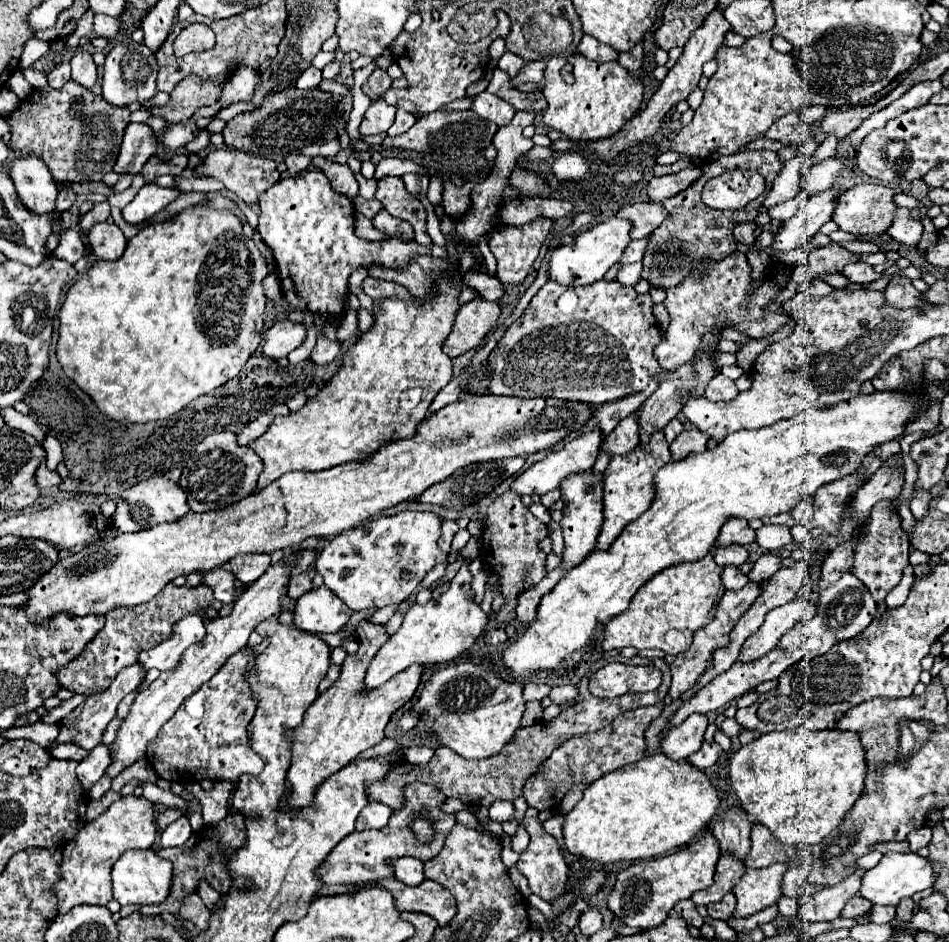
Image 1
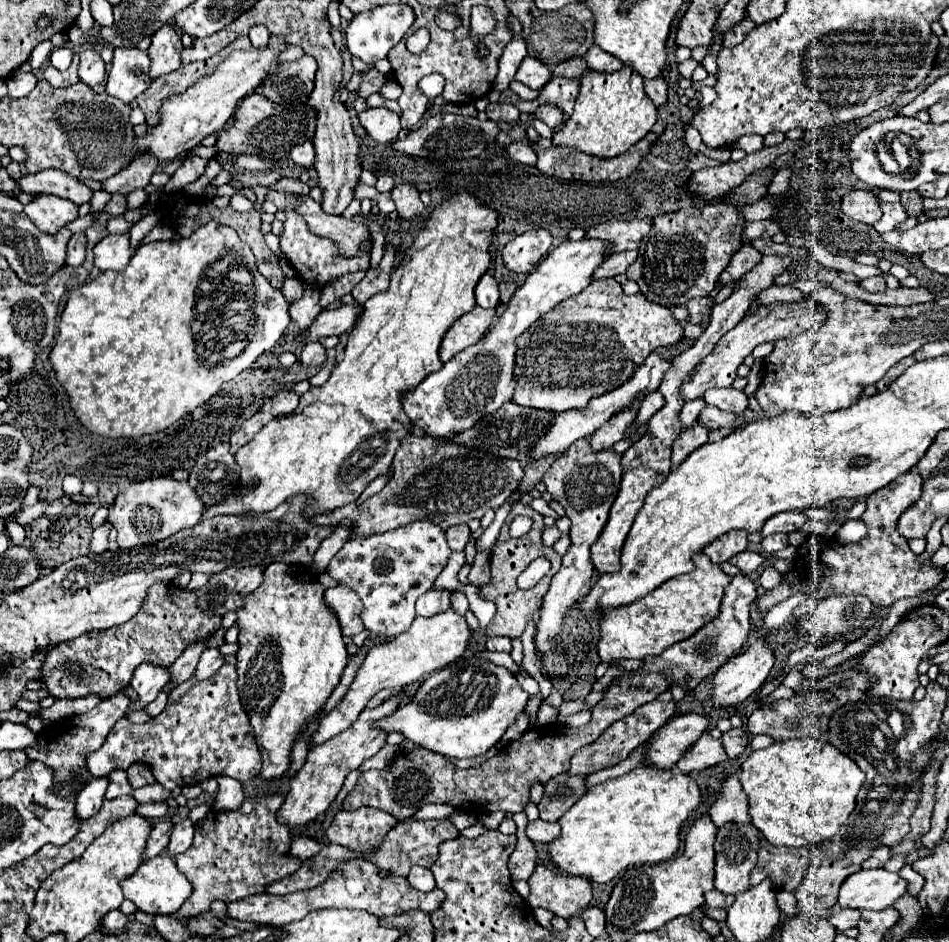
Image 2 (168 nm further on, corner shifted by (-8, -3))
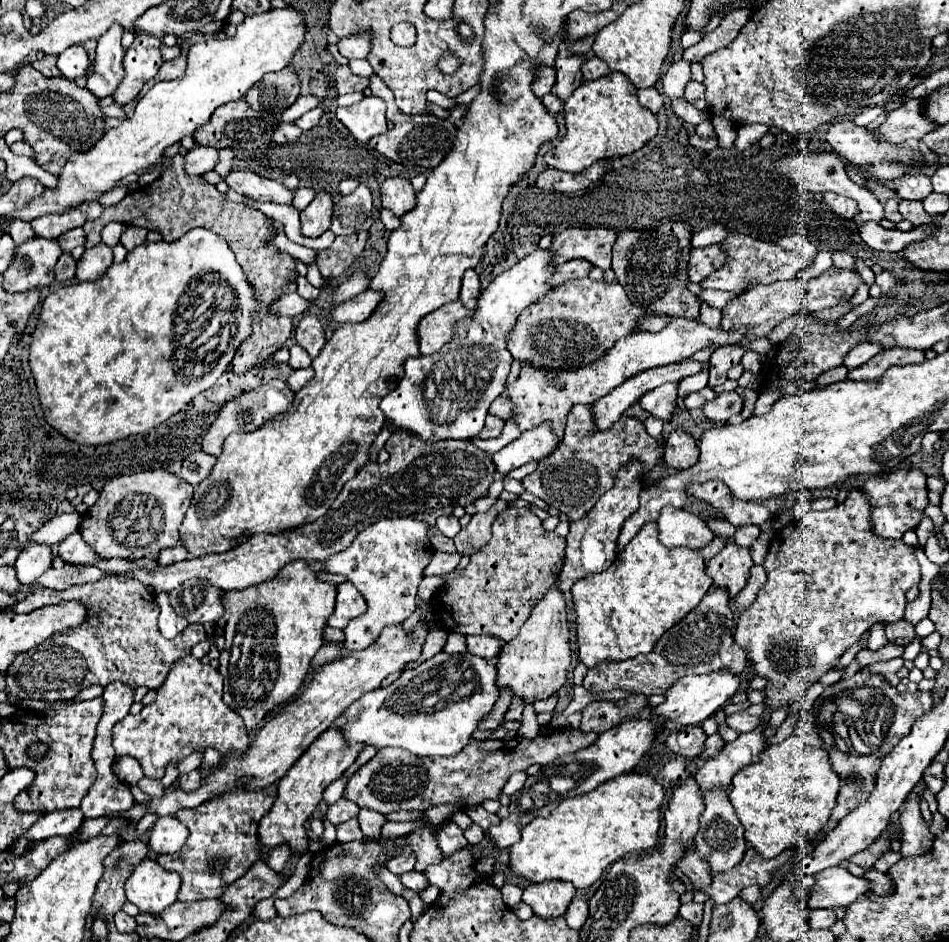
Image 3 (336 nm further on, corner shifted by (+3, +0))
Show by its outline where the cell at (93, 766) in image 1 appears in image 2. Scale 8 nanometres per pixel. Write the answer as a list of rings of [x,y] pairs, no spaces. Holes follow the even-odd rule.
[[[92,777],[86,787],[80,791],[78,799],[76,799],[76,809],[78,809],[78,817],[80,819],[88,819],[92,815],[98,813],[98,809],[102,807],[104,801],[104,793],[108,789],[108,777]]]

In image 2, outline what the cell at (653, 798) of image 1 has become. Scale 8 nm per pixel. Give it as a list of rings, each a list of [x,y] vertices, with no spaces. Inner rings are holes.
[[[640,765],[634,771],[594,785],[578,803],[574,803],[562,817],[562,833],[548,847],[554,865],[570,875],[582,875],[596,883],[606,883],[630,865],[660,863],[670,859],[680,847],[680,829],[686,819],[696,813],[702,803],[702,791],[690,775],[676,773],[670,769],[658,769],[654,765]]]

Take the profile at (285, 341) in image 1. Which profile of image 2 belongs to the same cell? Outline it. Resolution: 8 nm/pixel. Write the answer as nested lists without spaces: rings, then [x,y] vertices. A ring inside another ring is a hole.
[[[342,305],[340,309],[334,309],[334,311],[324,309],[308,329],[300,331],[296,339],[300,343],[310,343],[310,341],[320,341],[324,337],[332,337],[332,335],[342,335],[356,323],[358,313],[360,309],[352,305]]]

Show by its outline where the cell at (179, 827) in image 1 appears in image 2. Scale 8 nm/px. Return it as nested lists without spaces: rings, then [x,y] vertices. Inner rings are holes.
[[[190,819],[176,823],[172,829],[172,835],[170,835],[168,853],[174,857],[174,855],[186,851],[192,845],[192,837],[194,837],[194,823]]]

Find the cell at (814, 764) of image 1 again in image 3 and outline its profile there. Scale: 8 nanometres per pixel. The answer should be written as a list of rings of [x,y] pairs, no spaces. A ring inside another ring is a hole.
[[[791,734],[779,744],[767,746],[767,750],[759,756],[759,762],[737,772],[731,784],[733,788],[729,792],[729,798],[745,828],[745,840],[763,858],[775,858],[791,846],[801,846],[805,842],[815,840],[815,836],[825,828],[839,792],[839,776],[835,776],[827,752],[803,744],[801,738],[795,734]]]

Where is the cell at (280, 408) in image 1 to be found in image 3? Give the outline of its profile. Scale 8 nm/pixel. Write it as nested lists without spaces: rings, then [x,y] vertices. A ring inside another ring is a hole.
[[[271,380],[271,382],[267,382],[267,384],[257,386],[255,390],[249,390],[249,392],[245,392],[245,394],[241,394],[241,396],[229,400],[229,402],[225,402],[225,406],[219,410],[215,422],[209,426],[207,434],[203,436],[203,444],[201,444],[203,452],[207,452],[207,454],[211,454],[211,456],[219,456],[221,444],[223,444],[223,440],[225,440],[229,434],[255,430],[257,426],[261,426],[261,424],[265,422],[265,414],[267,414],[269,418],[275,418],[277,414],[287,412],[287,410],[291,408],[291,404],[293,404],[293,398],[295,398],[295,392],[289,390],[283,380]]]

